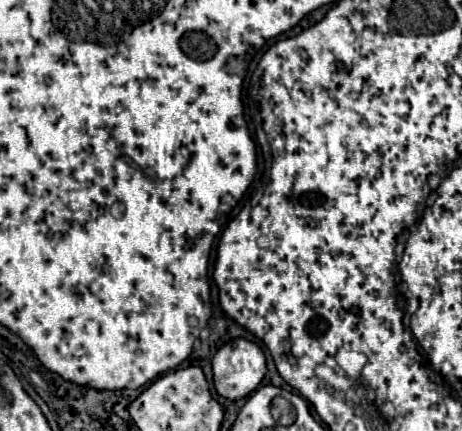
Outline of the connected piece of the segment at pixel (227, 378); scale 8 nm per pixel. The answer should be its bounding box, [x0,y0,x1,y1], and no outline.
[212,337,266,399]

